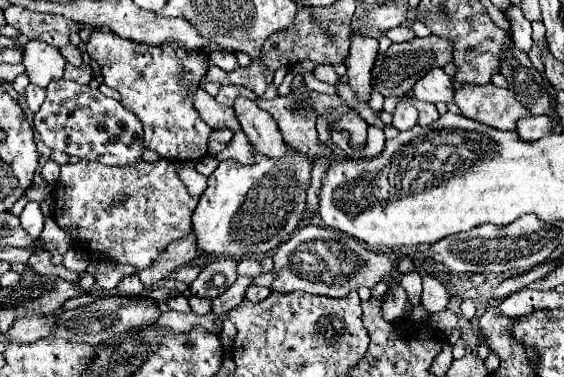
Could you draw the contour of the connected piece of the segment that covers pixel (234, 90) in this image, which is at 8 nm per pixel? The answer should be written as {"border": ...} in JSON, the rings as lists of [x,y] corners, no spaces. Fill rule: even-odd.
{"border":[[[222,85],[220,87],[220,91],[218,91],[218,95],[214,97],[218,103],[224,103],[224,105],[232,105],[234,103],[234,99],[239,95],[243,94],[244,88],[241,86],[235,85]]]}

